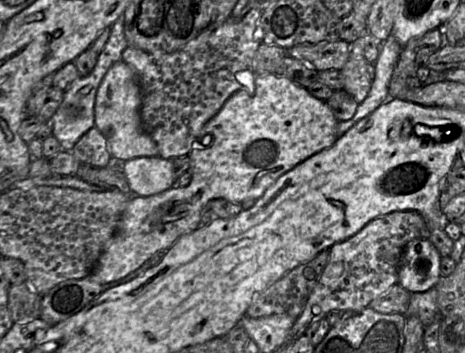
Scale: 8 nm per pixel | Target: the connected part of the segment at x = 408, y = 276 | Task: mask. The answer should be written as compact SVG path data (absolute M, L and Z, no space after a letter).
M428 238L413 239L405 246L398 281L408 292L424 292L440 278L441 255Z

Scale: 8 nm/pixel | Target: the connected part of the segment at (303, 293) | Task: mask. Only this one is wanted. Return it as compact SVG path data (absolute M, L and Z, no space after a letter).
M328 250L287 272L258 294L246 311L246 316L260 318L285 314L296 319L302 312L329 257Z

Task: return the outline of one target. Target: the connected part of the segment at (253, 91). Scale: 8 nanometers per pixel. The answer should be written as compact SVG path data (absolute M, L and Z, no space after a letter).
M275 73L255 74L253 80L240 81L242 88L235 92L222 106L222 108L208 120L200 131L200 137L193 142L193 147L188 154L190 159L190 170L192 172L192 179L185 187L171 187L163 192L151 196L131 196L128 205L121 215L116 232L105 246L101 256L99 257L94 269L90 273L90 277L101 285L118 281L131 272L138 269L148 259L155 254L164 254L170 247L172 247L183 235L188 234L201 225L201 213L204 206L213 199L223 198L231 202L240 204L247 198L259 199L264 192L275 183L275 181L292 170L298 164L318 153L319 151L333 145L337 138L336 129L338 120L335 118L331 108L326 101L312 96L306 87L298 85L290 79L277 75Z

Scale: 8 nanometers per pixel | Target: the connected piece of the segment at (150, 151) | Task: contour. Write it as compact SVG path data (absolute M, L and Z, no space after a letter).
M115 62L103 77L95 99L95 127L107 140L112 159L125 162L140 156L158 156L157 144L145 131L140 108L142 103L141 86L136 72L125 62Z

